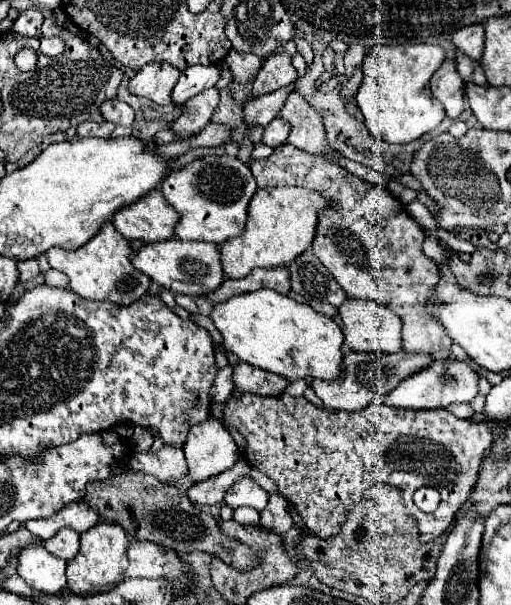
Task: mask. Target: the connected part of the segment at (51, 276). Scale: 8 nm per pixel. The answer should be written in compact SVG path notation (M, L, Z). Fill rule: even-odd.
M48 270L48 272L44 274L44 284L48 284L48 286L58 286L58 288L68 288L66 276L62 276L62 272L56 272L56 270Z

